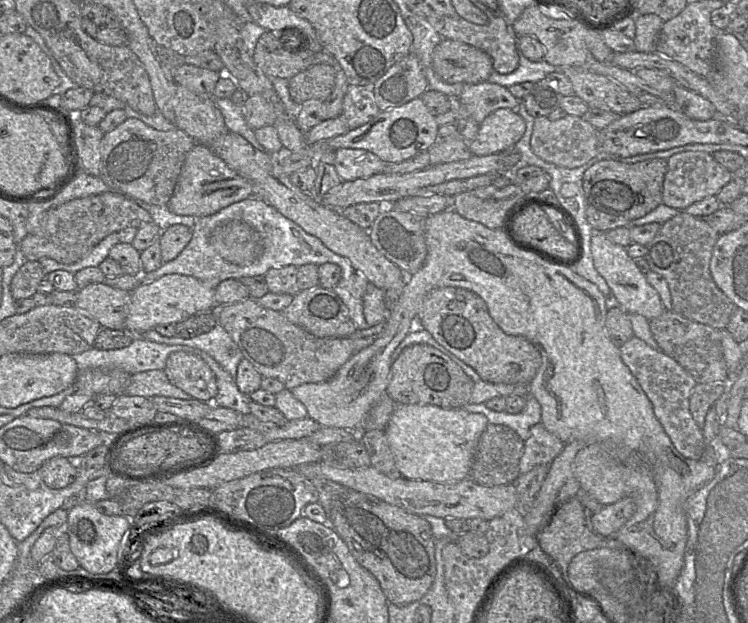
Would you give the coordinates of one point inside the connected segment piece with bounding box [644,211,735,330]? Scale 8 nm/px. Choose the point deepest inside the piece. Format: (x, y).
(681, 251)

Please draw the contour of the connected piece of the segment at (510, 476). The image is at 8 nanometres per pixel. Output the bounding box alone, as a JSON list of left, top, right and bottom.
[469,425,524,486]

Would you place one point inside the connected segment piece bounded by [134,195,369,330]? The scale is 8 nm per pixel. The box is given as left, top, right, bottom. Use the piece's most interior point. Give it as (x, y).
(247, 238)

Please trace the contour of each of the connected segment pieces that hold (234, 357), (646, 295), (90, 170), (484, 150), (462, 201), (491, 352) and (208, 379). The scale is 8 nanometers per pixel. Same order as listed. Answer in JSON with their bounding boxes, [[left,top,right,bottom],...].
[[140,323,243,382],[591,232,667,321],[75,119,104,176],[469,109,525,156],[453,183,525,229],[418,287,542,384],[164,351,218,403]]

